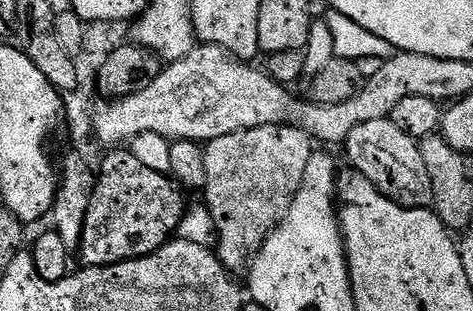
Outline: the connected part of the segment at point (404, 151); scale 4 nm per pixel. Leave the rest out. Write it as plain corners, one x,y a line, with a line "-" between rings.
389,118
368,120
368,124
352,128
344,149
354,165
351,167
393,202
421,210
433,207
434,185
428,176
428,168
424,168
421,145
412,136
408,136
408,132
400,132
400,128
396,128
396,124
392,124

